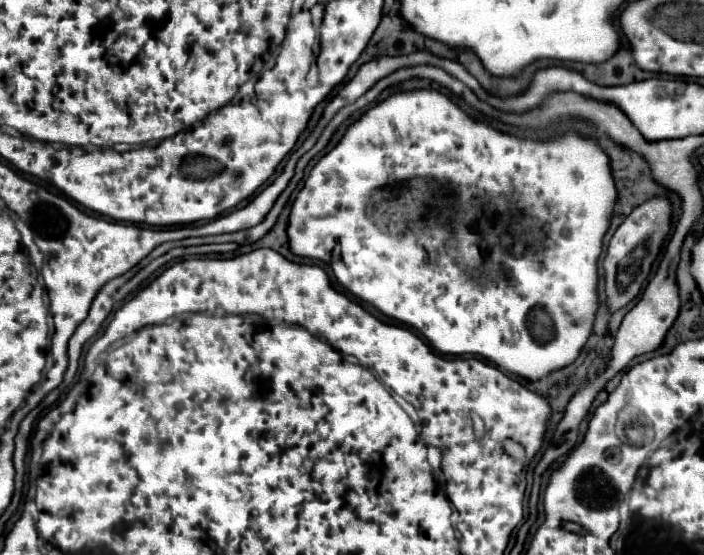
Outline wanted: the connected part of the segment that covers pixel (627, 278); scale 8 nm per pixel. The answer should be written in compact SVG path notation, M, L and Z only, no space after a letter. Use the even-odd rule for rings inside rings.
M655 195L655 197L651 197L651 201L639 205L639 209L633 209L631 215L613 233L605 261L603 261L607 305L611 311L625 307L639 293L643 281L651 273L651 265L653 265L655 257L661 251L663 239L667 237L667 233L671 229L671 215L673 215L671 201L667 197Z

